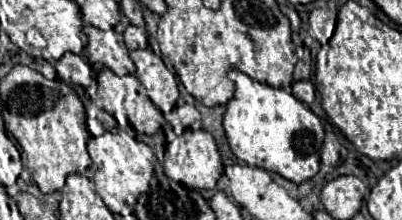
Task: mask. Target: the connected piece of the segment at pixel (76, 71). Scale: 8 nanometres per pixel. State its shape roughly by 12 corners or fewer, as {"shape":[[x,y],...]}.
{"shape":[[65,53],[55,63],[57,75],[69,85],[89,87],[89,63]]}

